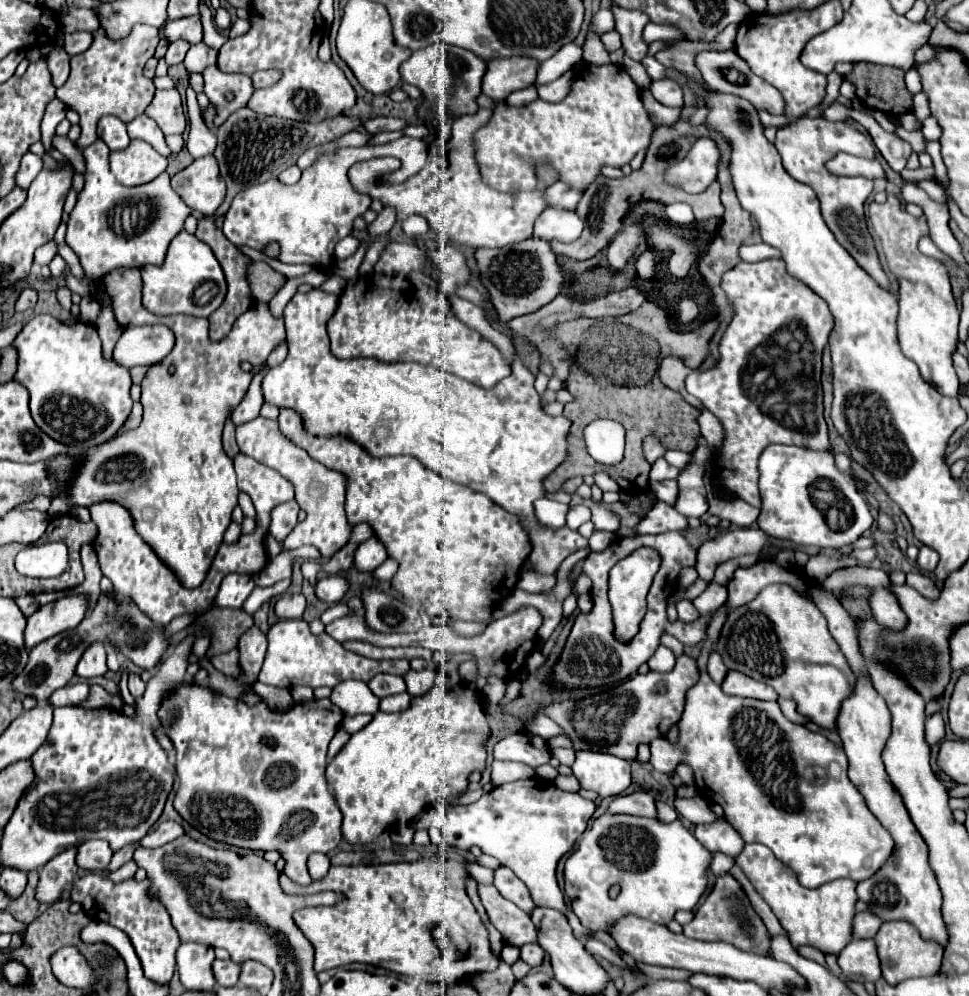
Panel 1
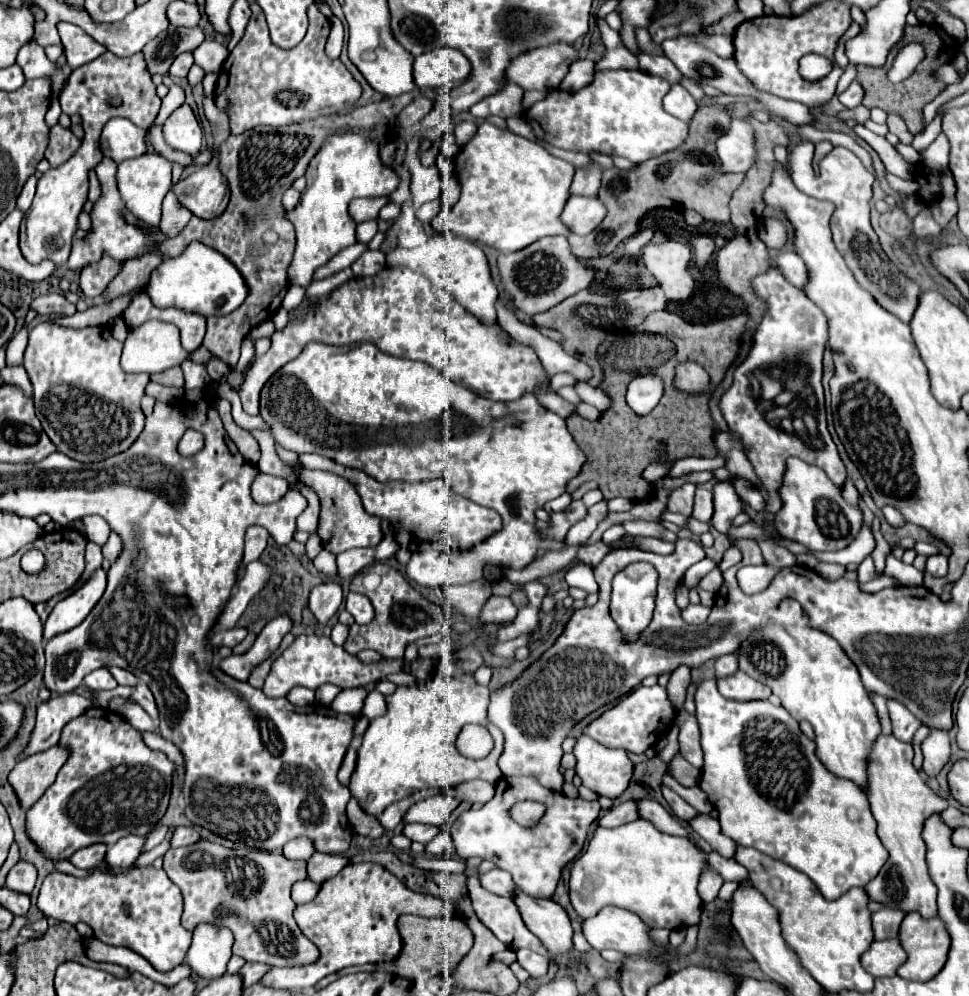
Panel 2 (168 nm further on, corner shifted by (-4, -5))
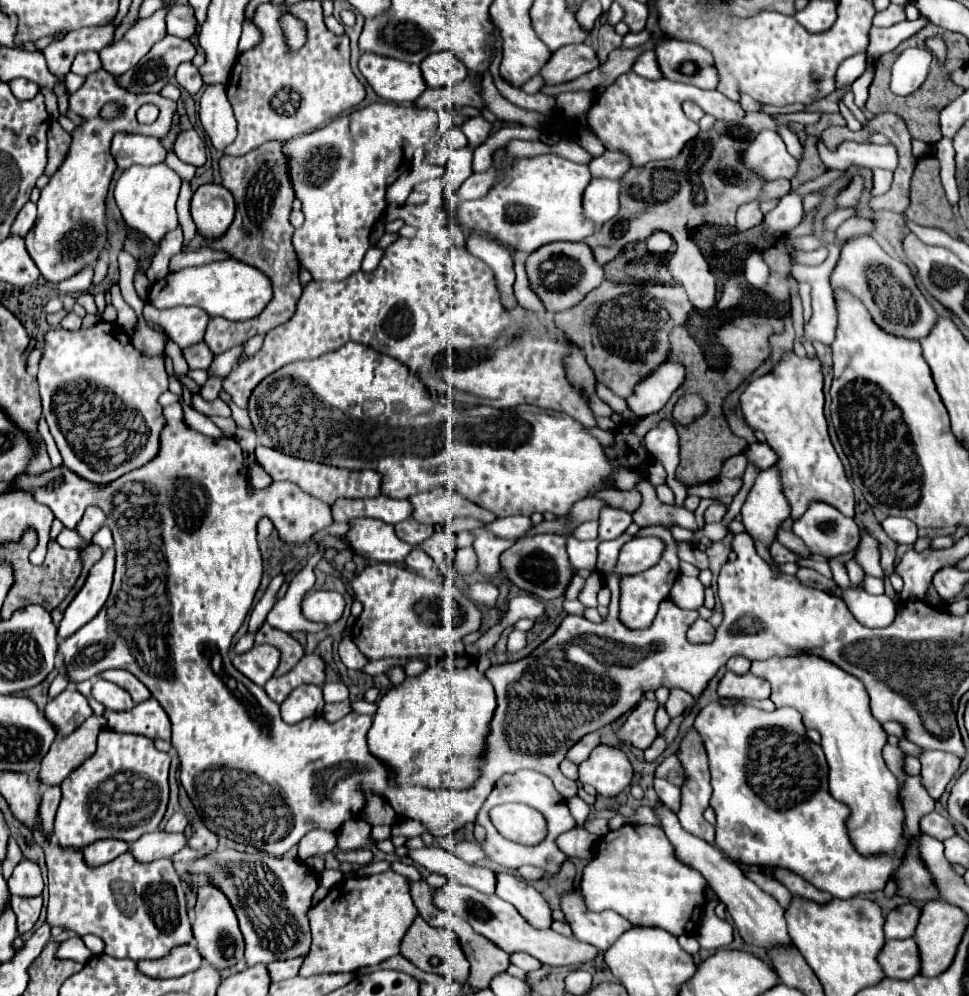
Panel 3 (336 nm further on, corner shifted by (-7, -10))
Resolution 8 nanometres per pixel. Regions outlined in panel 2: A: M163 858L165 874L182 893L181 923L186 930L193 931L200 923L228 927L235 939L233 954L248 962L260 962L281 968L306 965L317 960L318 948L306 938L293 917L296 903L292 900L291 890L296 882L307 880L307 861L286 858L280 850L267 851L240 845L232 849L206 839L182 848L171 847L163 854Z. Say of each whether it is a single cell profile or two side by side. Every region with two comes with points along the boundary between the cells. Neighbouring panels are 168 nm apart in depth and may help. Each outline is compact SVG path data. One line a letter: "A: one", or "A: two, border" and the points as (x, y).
A: one

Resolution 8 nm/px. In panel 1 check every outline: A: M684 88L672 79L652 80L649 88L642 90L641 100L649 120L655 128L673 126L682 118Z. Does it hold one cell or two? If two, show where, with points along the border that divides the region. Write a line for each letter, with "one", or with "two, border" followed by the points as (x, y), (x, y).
A: two, border (649, 88), (648, 90), (651, 94), (663, 104), (682, 108)

